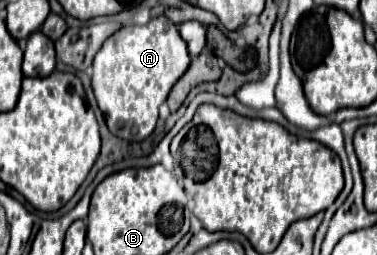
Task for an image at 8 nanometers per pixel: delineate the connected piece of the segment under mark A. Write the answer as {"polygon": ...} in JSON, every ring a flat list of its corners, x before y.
{"polygon":[[155,17,143,27,121,27,113,33,93,61,93,93,109,131,127,141,147,139,155,129,159,105,187,67,189,49,171,19]]}

